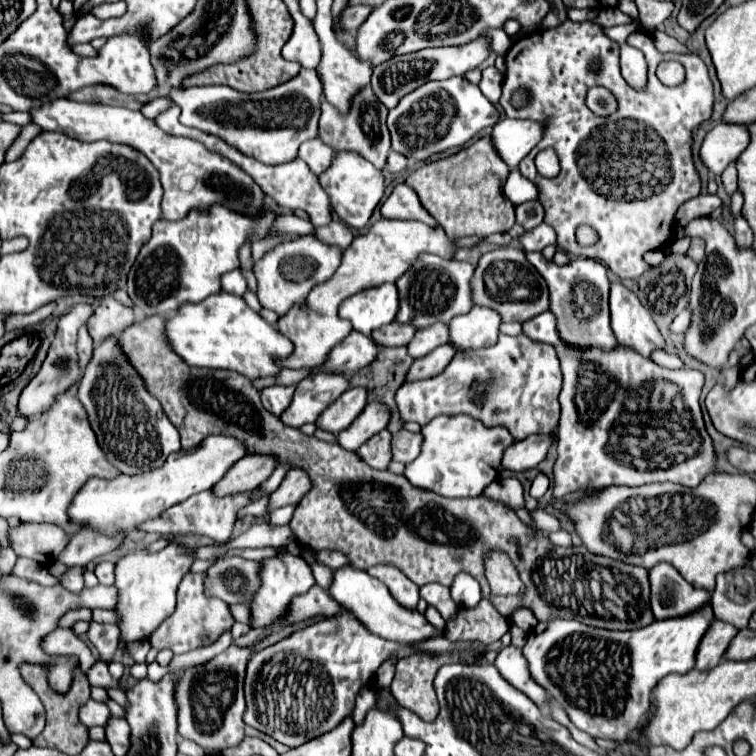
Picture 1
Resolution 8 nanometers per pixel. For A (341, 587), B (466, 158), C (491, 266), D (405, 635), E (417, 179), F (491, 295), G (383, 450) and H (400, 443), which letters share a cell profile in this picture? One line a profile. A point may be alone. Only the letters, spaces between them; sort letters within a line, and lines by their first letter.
A D
B E
C F
G
H

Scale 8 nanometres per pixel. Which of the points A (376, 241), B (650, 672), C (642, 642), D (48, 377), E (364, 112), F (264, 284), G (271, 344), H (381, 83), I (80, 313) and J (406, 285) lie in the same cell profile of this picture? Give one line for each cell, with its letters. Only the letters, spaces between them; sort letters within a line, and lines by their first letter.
A
B C
D I
E
F
G
H
J

